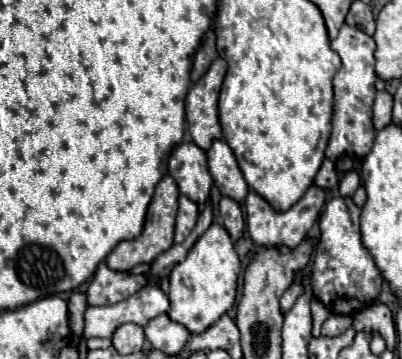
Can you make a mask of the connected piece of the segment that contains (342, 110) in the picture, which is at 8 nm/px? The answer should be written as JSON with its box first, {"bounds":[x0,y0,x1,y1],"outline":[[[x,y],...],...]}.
{"bounds":[325,24,375,160],"outline":[[[343,24],[339,36],[331,40],[331,48],[341,56],[343,66],[333,78],[335,104],[333,104],[333,130],[325,150],[329,160],[337,160],[341,154],[353,154],[355,158],[363,158],[373,148],[375,128],[373,128],[373,100],[375,100],[375,40],[373,36],[357,30],[357,26]]]}

